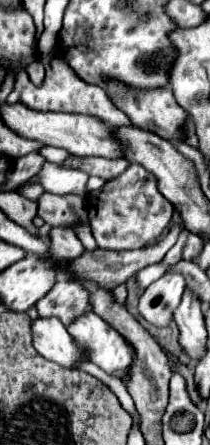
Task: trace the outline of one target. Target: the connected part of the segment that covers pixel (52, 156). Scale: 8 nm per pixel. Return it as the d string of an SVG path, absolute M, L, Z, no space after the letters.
M44 147L44 149L40 151L40 155L44 155L50 163L62 163L70 153L68 153L68 151L62 151L62 149L58 149L58 147Z

